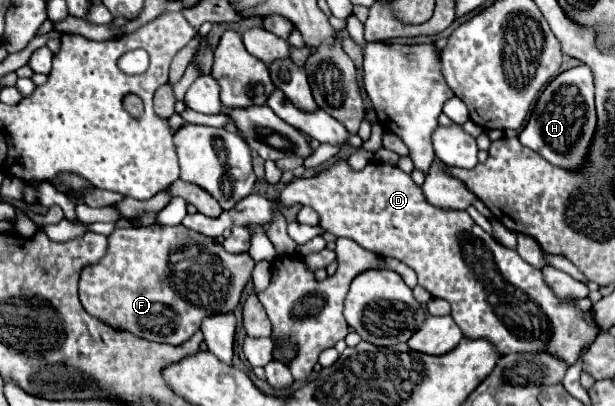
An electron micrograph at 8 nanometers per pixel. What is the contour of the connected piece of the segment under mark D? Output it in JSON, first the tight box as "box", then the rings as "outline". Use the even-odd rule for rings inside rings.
{"box":[280,160,596,364],"outline":[[[342,160],[342,162],[336,162],[332,164],[326,172],[320,172],[318,176],[314,178],[298,178],[298,180],[292,180],[290,184],[286,184],[286,188],[282,190],[280,194],[280,200],[286,204],[286,206],[292,206],[292,204],[306,204],[310,208],[314,208],[320,216],[320,228],[324,232],[330,232],[334,236],[344,236],[344,238],[350,238],[354,242],[358,242],[362,248],[368,248],[370,252],[376,252],[378,256],[384,256],[384,258],[396,258],[404,264],[408,264],[410,268],[416,270],[418,274],[418,284],[424,286],[428,292],[432,292],[432,296],[436,298],[444,298],[452,304],[452,318],[456,320],[456,324],[460,326],[460,330],[464,332],[466,338],[488,338],[496,350],[500,354],[510,354],[510,352],[542,352],[544,348],[556,356],[560,356],[562,360],[566,360],[568,364],[574,364],[576,358],[578,358],[578,352],[584,344],[590,344],[594,338],[596,338],[596,330],[588,326],[588,322],[584,322],[582,318],[582,312],[578,308],[574,308],[572,304],[568,304],[568,300],[560,300],[554,296],[554,292],[546,286],[544,278],[542,278],[542,272],[534,266],[530,266],[528,262],[524,262],[516,250],[510,250],[502,244],[498,244],[492,236],[488,236],[478,224],[474,224],[474,220],[468,216],[466,210],[444,210],[444,208],[438,208],[438,206],[432,206],[426,198],[424,198],[424,192],[422,188],[410,178],[410,174],[402,172],[398,166],[388,166],[388,164],[380,164],[380,162],[370,162],[364,170],[360,172],[354,172],[350,170],[350,166]]]}

